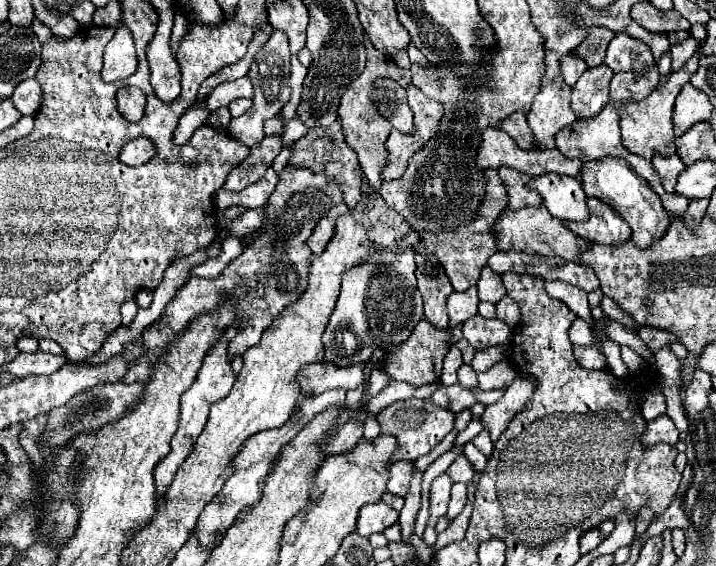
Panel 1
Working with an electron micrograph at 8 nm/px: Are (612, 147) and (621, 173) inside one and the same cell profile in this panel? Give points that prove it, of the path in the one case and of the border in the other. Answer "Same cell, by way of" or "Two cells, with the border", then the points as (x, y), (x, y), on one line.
Two cells, with the border (582, 163), (600, 160), (607, 156), (622, 158), (628, 162), (628, 165), (631, 165), (631, 168), (641, 178), (650, 183), (650, 187), (656, 193)

